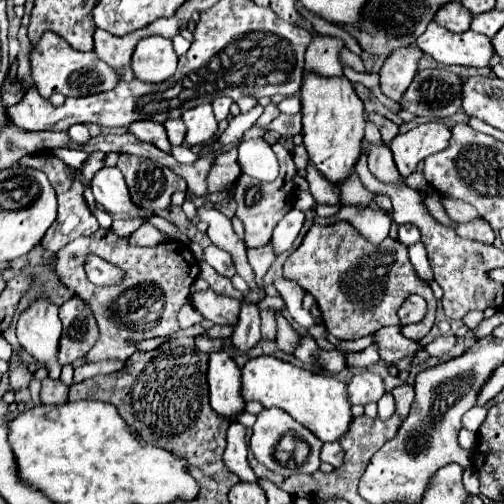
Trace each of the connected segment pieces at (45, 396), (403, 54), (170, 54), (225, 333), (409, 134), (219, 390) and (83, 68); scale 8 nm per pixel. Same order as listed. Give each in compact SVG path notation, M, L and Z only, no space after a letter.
M42 379L42 391L40 391L40 399L42 403L52 403L52 405L60 405L66 403L68 397L68 387L60 381L60 379Z
M408 45L406 49L392 51L380 69L382 93L388 95L390 99L394 99L396 103L400 103L402 93L408 89L408 85L412 83L416 71L418 71L418 63L420 63L422 55L424 53L420 53L420 49L416 45Z
M146 37L136 45L132 55L132 71L138 81L160 83L176 73L178 57L172 49L172 41L164 37Z
M214 325L213 328L211 328L208 331L205 331L202 336L206 336L209 338L229 338L231 337L233 333L233 327L230 326L219 326Z
M420 123L414 129L408 129L406 133L396 135L390 141L390 151L394 155L394 163L402 177L408 177L424 157L444 151L450 141L450 127L444 123Z
M226 351L208 353L208 389L212 409L230 419L244 411L240 397L240 369Z
M44 33L44 37L40 37L36 45L32 45L30 77L40 97L46 99L54 93L62 93L66 97L86 97L86 95L108 91L118 83L118 75L104 61L100 61L94 51L88 53L76 51L68 45L68 41L56 37L56 33Z

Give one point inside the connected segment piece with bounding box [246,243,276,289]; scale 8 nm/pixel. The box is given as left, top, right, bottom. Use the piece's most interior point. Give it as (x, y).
(260, 259)

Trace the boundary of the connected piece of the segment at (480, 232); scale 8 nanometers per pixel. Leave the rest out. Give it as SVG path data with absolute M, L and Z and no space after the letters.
M472 219L468 223L456 223L454 231L456 231L456 235L460 235L464 239L476 239L482 243L494 241L494 231L484 219Z

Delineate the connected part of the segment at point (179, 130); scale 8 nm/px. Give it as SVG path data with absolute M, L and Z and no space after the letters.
M168 119L164 123L166 127L166 133L168 133L168 139L172 145L182 145L184 141L184 135L186 135L186 127L182 123L182 119Z

